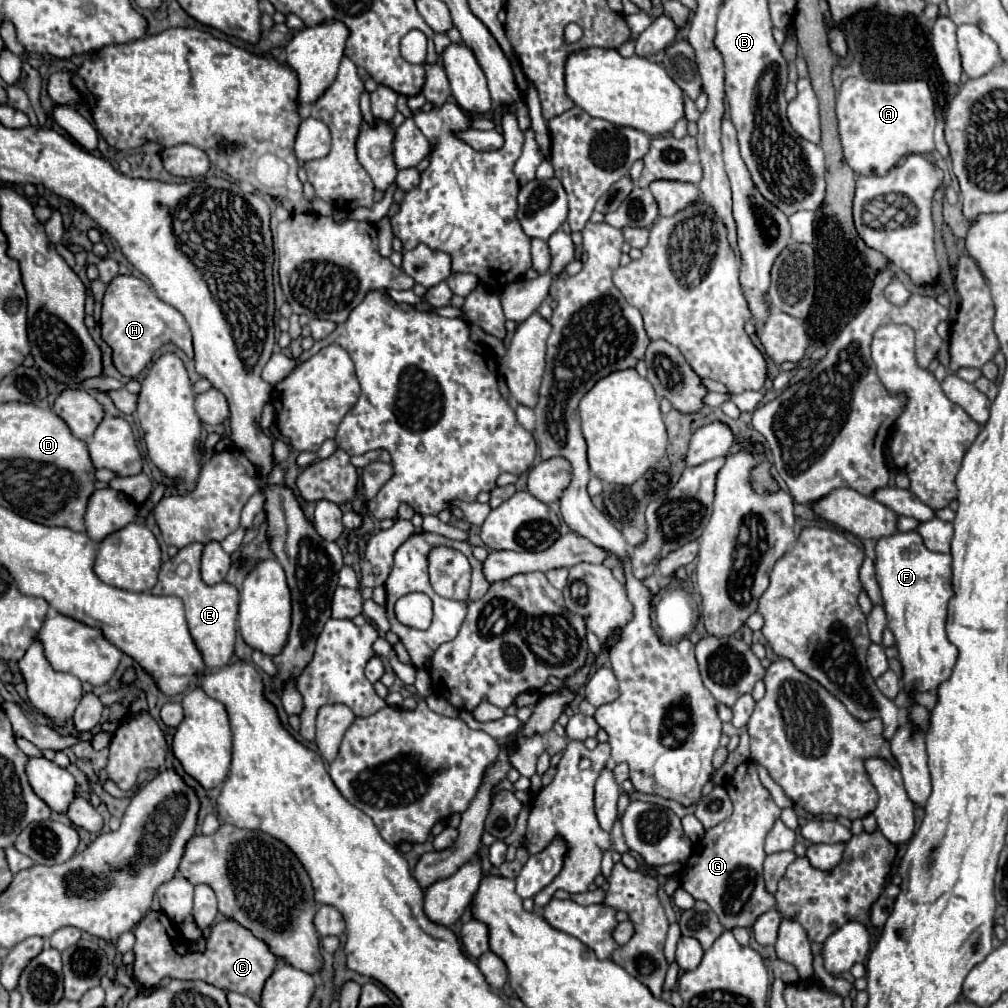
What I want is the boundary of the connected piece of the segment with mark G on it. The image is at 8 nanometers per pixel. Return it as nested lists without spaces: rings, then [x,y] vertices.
[[[754,762],[740,764],[724,788],[730,794],[734,812],[728,820],[706,830],[704,838],[696,844],[694,854],[680,870],[680,886],[696,900],[708,902],[726,930],[752,928],[758,916],[776,906],[774,896],[764,886],[762,862],[766,858],[764,838],[772,828],[772,822],[778,820],[780,808],[758,780]]]

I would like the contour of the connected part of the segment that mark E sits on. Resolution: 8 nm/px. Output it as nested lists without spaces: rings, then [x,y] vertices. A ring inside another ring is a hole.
[[[194,542],[194,544],[188,544],[188,546],[180,548],[174,558],[170,558],[168,562],[162,564],[160,574],[158,574],[158,582],[150,592],[156,594],[156,596],[178,596],[178,598],[182,598],[188,628],[190,628],[190,636],[192,636],[196,648],[200,650],[200,654],[204,658],[204,666],[208,670],[216,670],[216,668],[226,666],[230,662],[232,654],[234,654],[238,590],[228,582],[220,582],[220,584],[214,584],[214,586],[206,586],[202,582],[200,562],[203,548],[204,544],[200,542]],[[182,562],[186,562],[190,566],[190,574],[186,578],[176,574],[176,568]]]

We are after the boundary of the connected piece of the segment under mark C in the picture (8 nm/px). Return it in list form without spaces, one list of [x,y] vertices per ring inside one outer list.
[[[150,910],[134,928],[134,980],[144,988],[154,988],[162,978],[178,980],[204,980],[228,992],[238,992],[250,996],[254,1002],[260,1002],[266,980],[272,976],[274,968],[284,962],[278,958],[270,946],[256,938],[248,928],[234,920],[216,922],[206,934],[206,950],[192,952],[190,942],[182,938],[178,926],[162,912]]]

